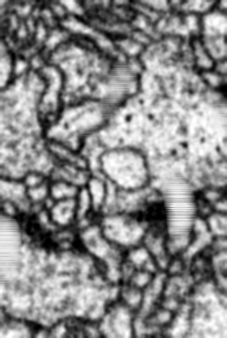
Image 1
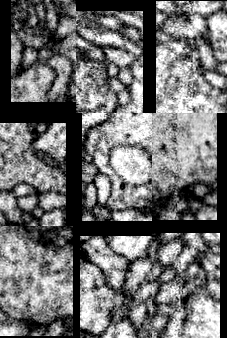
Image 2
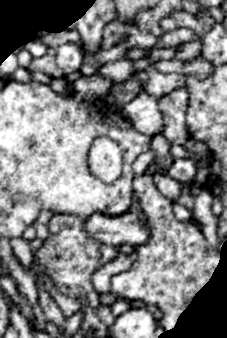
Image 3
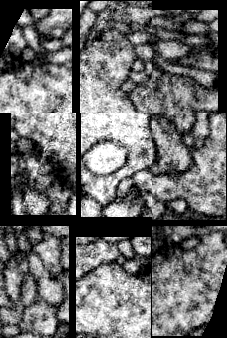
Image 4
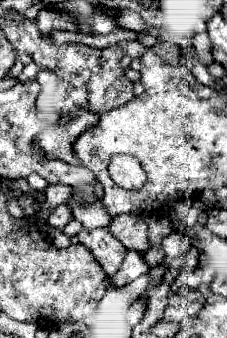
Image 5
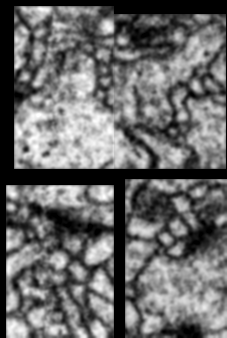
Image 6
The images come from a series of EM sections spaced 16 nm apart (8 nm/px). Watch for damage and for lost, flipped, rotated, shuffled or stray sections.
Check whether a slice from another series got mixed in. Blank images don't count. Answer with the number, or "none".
none

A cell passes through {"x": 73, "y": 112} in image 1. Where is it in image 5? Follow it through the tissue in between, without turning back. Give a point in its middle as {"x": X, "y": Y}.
{"x": 57, "y": 142}

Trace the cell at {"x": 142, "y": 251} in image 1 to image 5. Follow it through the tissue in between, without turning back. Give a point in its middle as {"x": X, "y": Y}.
{"x": 134, "y": 266}

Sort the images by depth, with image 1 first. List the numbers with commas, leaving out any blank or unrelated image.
1, 2, 3, 4, 5, 6

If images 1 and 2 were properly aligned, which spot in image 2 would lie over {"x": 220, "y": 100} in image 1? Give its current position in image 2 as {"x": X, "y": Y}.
{"x": 225, "y": 101}

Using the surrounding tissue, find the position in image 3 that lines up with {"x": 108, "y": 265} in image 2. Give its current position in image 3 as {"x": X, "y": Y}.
{"x": 177, "y": 111}

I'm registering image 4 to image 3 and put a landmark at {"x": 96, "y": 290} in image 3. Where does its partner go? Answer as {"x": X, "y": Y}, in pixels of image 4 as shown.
{"x": 204, "y": 111}

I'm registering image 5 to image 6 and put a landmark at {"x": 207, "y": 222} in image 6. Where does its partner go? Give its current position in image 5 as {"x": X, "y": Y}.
{"x": 30, "y": 212}

